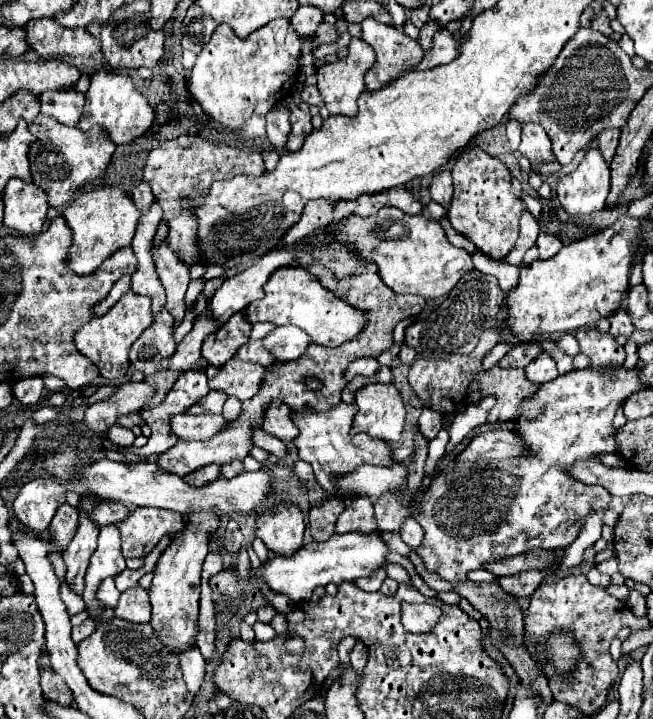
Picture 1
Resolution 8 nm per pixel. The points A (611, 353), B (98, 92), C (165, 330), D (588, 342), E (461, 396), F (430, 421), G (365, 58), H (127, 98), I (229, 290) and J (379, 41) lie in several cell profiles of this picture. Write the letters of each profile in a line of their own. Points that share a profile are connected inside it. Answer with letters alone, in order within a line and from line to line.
A D
B H
C
E
F
G
I
J

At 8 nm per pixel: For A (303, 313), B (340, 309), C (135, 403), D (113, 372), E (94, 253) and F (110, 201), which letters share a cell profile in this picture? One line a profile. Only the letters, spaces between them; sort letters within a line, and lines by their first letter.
A B
C
D
E F

